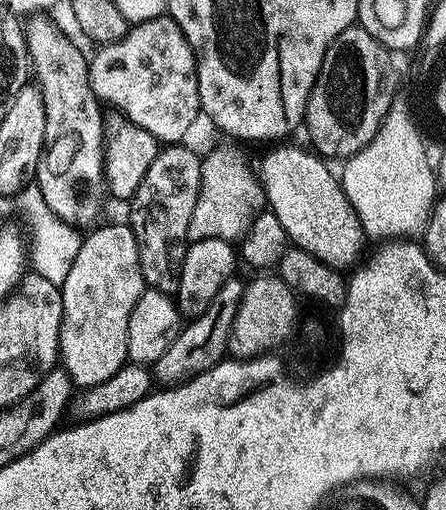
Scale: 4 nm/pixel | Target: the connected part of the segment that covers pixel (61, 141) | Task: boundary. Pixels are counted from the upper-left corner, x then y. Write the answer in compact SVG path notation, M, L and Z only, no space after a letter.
M33 17L29 21L33 22L24 26L30 70L40 87L46 108L46 136L36 165L34 183L41 190L45 203L54 216L60 217L66 224L75 228L83 228L82 226L92 228L101 221L100 213L104 210L104 198L106 199L104 178L104 119L106 116L104 112L100 112L102 103L88 83L89 59L86 54L84 58L83 52L54 23L47 22L44 18L47 17Z

